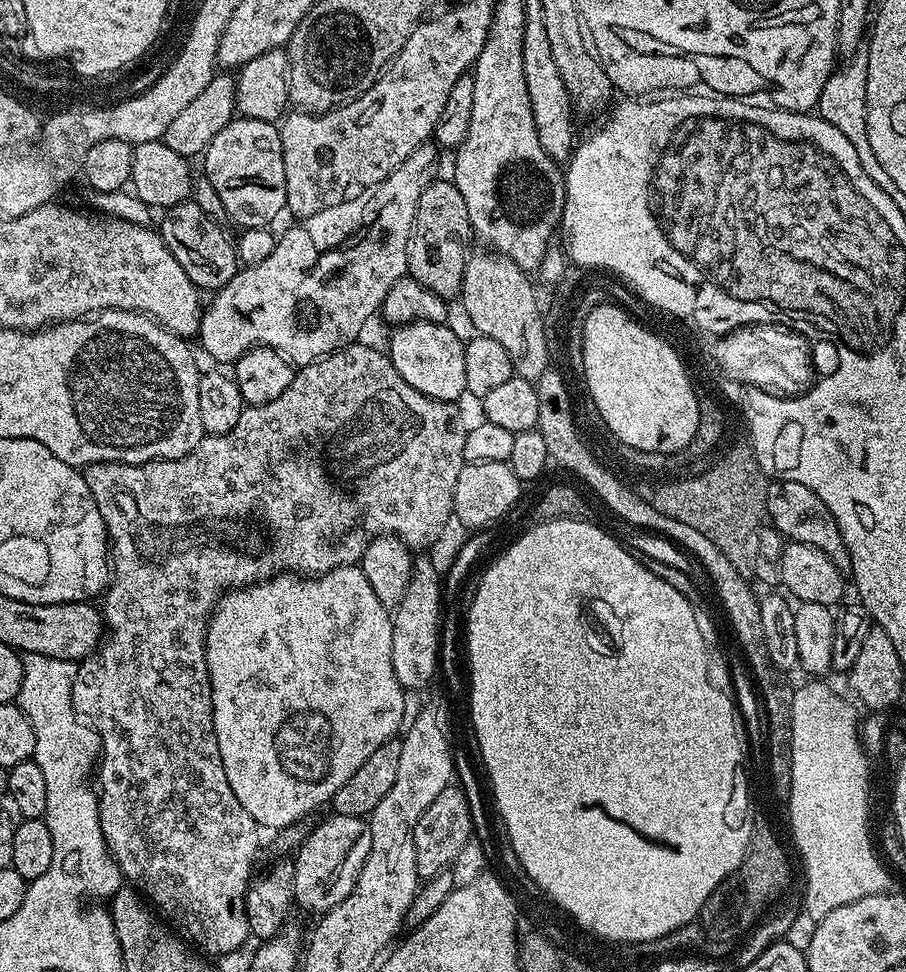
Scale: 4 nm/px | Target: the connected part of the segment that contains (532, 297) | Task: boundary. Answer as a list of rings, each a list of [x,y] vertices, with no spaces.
[[[491,250],[480,251],[484,252],[473,251],[468,257],[458,297],[459,303],[464,303],[464,312],[468,315],[469,322],[476,327],[475,331],[486,338],[494,338],[494,342],[499,342],[506,354],[510,354],[513,373],[534,382],[542,378],[542,374],[550,368],[550,353],[543,330],[543,316],[537,300],[537,289],[532,289],[532,284],[528,281],[529,273],[519,268],[509,256],[501,256]]]

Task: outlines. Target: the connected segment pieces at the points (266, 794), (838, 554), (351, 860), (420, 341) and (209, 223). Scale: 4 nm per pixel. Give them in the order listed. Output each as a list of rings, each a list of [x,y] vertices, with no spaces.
[[[354,564],[330,570],[321,576],[301,578],[295,574],[277,574],[270,580],[261,580],[239,590],[229,590],[221,596],[208,620],[204,639],[204,661],[210,674],[212,687],[212,725],[218,738],[218,754],[222,754],[222,766],[226,770],[226,782],[234,790],[234,798],[242,802],[246,814],[254,818],[261,829],[281,828],[286,830],[295,825],[296,820],[308,815],[314,808],[320,808],[331,801],[332,795],[341,788],[382,746],[400,732],[402,722],[403,694],[398,678],[394,674],[392,661],[392,618],[389,609],[378,602],[378,594],[370,582],[366,582],[364,571]]]
[[[772,480],[768,485],[766,516],[772,528],[791,543],[822,550],[840,572],[847,573],[851,569],[850,554],[846,550],[846,542],[842,542],[842,530],[838,530],[838,522],[834,522],[834,514],[830,514],[830,510],[826,510],[826,502],[822,502],[814,490],[802,486],[802,482]]]
[[[335,814],[329,815],[329,820],[324,820],[320,825],[317,826],[316,829],[313,830],[312,833],[305,835],[303,837],[302,843],[295,849],[296,852],[296,860],[293,859],[291,861],[292,869],[294,870],[294,886],[292,887],[292,894],[297,905],[300,904],[305,908],[308,912],[316,912],[315,914],[323,914],[325,912],[329,912],[334,906],[338,906],[342,901],[345,900],[348,895],[354,890],[354,886],[356,885],[356,879],[358,878],[358,874],[362,870],[362,866],[366,862],[366,858],[370,854],[370,830],[368,829],[367,819],[358,817],[358,816],[337,816]]]
[[[419,320],[413,324],[401,324],[395,329],[392,341],[386,347],[386,354],[392,359],[394,370],[402,374],[414,390],[426,394],[431,400],[456,402],[465,395],[466,354],[465,341],[456,337],[456,332],[448,324],[431,324]]]
[[[191,198],[183,200],[181,204],[175,204],[167,209],[158,223],[158,231],[166,242],[170,254],[178,258],[178,266],[186,270],[190,282],[194,282],[201,290],[219,290],[234,278],[238,271],[236,258],[236,245],[223,232],[221,225],[212,220],[210,214],[202,210]]]

